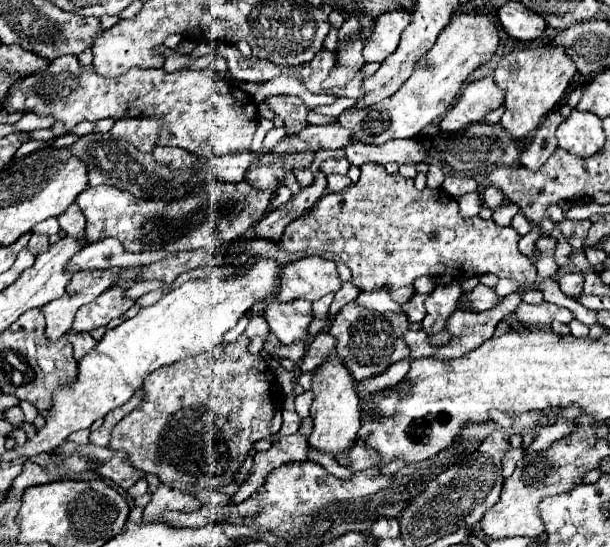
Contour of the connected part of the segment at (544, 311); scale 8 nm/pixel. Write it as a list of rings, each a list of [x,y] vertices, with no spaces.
[[[522,303],[516,309],[516,319],[524,325],[538,325],[538,329],[546,329],[550,327],[552,321],[560,321],[560,323],[570,323],[574,319],[574,315],[564,309],[564,307],[556,307],[552,303],[540,303],[540,305],[528,305]]]

